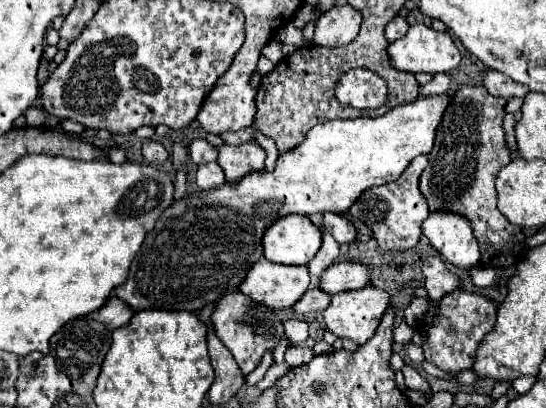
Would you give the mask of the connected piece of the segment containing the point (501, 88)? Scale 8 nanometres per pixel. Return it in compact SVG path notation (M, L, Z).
M487 70L487 72L483 74L483 86L485 86L487 92L491 92L493 96L503 96L503 98L509 98L509 96L519 96L519 98L523 98L523 96L529 92L527 86L517 84L517 82L513 82L511 78L507 78L505 74L493 72L493 70Z

